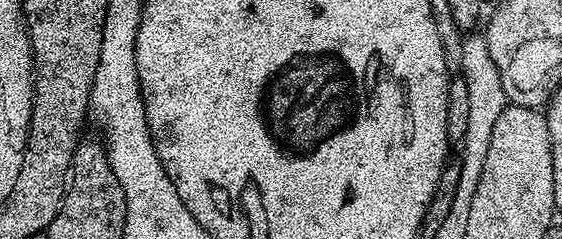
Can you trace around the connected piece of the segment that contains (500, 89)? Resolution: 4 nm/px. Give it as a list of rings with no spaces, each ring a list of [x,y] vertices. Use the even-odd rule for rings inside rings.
[[[473,32],[463,41],[463,66],[460,75],[468,85],[469,93],[469,128],[461,143],[464,151],[459,155],[461,162],[460,180],[469,179],[475,183],[481,178],[481,171],[485,166],[485,159],[489,152],[489,143],[492,140],[493,126],[501,116],[508,101],[504,96],[504,84],[497,72],[497,66],[489,54],[488,42],[484,35]]]

